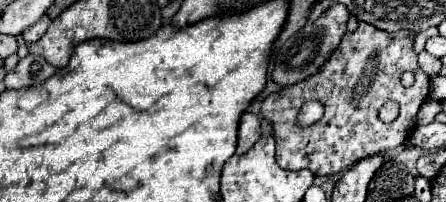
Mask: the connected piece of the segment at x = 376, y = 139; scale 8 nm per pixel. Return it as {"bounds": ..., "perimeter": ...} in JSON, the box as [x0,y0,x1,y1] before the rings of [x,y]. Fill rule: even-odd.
{"bounds":[262,23,430,175],"perimeter":[[[360,23],[356,33],[346,33],[342,37],[340,47],[332,53],[332,59],[326,61],[326,65],[320,69],[320,73],[292,85],[286,89],[280,89],[280,93],[270,95],[262,103],[262,115],[272,121],[274,127],[274,139],[276,139],[276,163],[282,169],[288,171],[298,171],[298,169],[310,169],[314,175],[334,175],[340,171],[346,171],[352,167],[356,161],[374,155],[374,153],[384,153],[390,149],[396,149],[404,145],[412,129],[416,127],[416,113],[420,105],[426,101],[428,91],[430,91],[430,77],[418,67],[416,53],[412,49],[414,43],[412,31],[396,31],[396,33],[386,33],[380,31],[368,23]],[[412,71],[416,75],[416,81],[412,87],[402,85],[402,73]],[[318,99],[324,103],[324,117],[310,125],[310,127],[298,127],[296,125],[296,115],[302,107],[302,103]],[[386,101],[398,101],[400,103],[400,115],[392,123],[382,123],[378,119],[378,111]]]}

